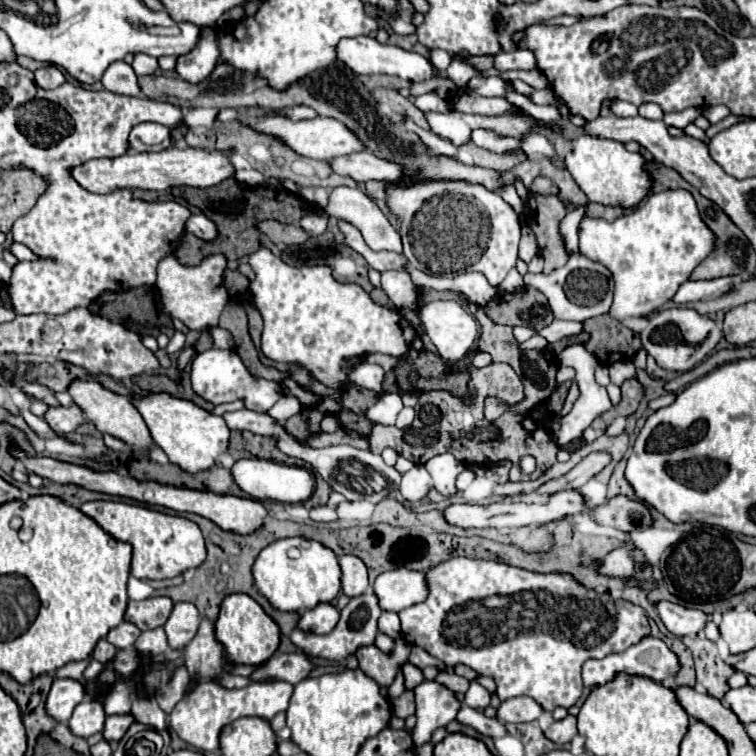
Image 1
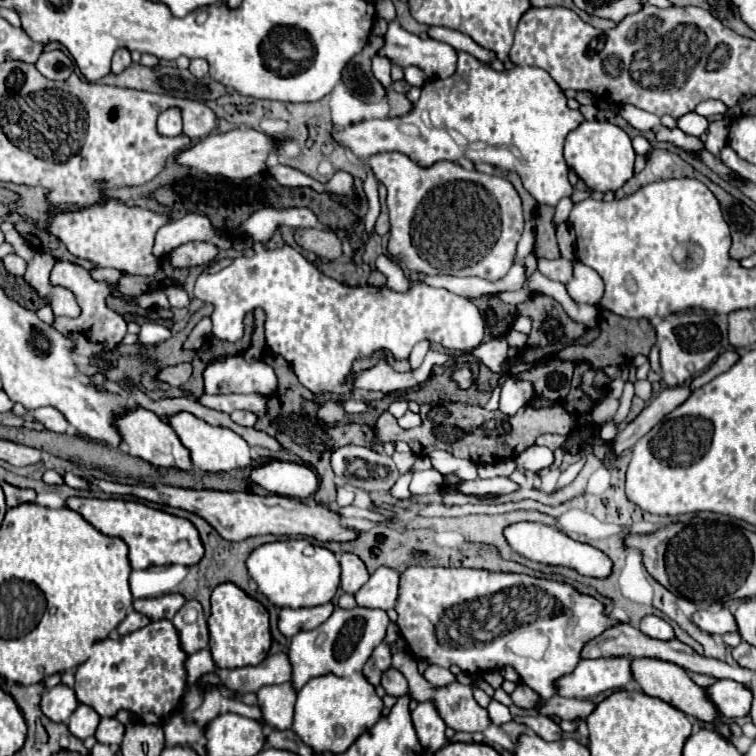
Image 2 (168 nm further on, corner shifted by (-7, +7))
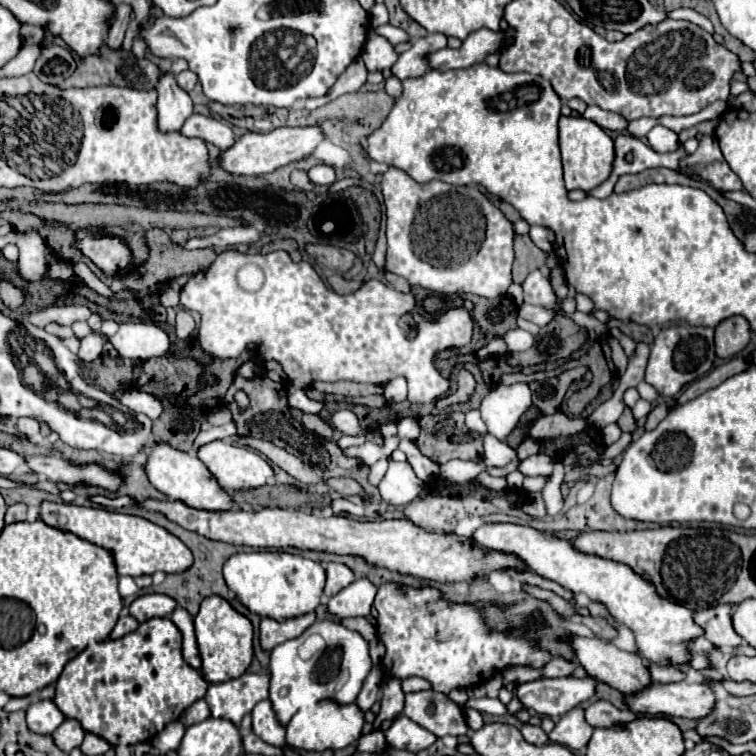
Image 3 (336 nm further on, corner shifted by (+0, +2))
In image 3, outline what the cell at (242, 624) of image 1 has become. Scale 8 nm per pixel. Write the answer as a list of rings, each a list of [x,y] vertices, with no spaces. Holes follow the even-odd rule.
[[[212,595],[202,601],[200,611],[194,617],[194,633],[196,633],[198,651],[202,657],[202,677],[208,683],[222,683],[222,681],[236,679],[248,669],[248,665],[254,657],[252,623],[244,615],[234,611],[226,599]]]

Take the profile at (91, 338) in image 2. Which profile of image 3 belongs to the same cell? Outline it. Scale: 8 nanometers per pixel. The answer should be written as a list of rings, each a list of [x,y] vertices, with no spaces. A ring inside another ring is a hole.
[[[58,261],[58,263],[50,265],[50,267],[48,267],[48,275],[50,275],[52,279],[74,279],[78,285],[82,285],[82,281],[74,275],[72,265],[70,265],[70,263],[64,263],[64,261]]]

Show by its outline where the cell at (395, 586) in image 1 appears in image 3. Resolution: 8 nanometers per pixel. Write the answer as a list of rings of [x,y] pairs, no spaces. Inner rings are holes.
[[[358,579],[344,587],[340,593],[336,593],[334,597],[330,597],[326,601],[326,611],[338,619],[368,617],[376,591],[378,589],[368,579]]]

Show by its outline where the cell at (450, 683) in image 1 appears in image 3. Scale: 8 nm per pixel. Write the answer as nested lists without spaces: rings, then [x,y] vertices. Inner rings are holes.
[[[410,677],[410,679],[402,681],[402,691],[404,693],[410,693],[410,691],[416,693],[416,691],[426,691],[426,689],[430,689],[430,683],[420,679],[420,677]]]

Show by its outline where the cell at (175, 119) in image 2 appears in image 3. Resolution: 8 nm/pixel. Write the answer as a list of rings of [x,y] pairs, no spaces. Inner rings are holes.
[[[164,73],[156,85],[158,91],[158,125],[160,131],[178,131],[192,115],[192,99],[182,91],[172,73]]]

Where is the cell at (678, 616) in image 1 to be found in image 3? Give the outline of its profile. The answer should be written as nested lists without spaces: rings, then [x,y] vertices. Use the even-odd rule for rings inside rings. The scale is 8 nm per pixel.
[[[718,605],[718,607],[698,611],[694,615],[694,621],[704,629],[704,637],[712,641],[716,647],[722,647],[722,645],[738,647],[744,643],[744,639],[732,627],[730,605]]]

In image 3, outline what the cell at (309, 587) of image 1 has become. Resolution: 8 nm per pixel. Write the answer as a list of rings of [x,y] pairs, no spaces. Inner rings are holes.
[[[250,551],[232,555],[222,567],[224,581],[236,593],[240,603],[260,615],[276,621],[286,621],[304,613],[312,613],[320,605],[326,573],[320,563],[292,553],[278,551]]]

